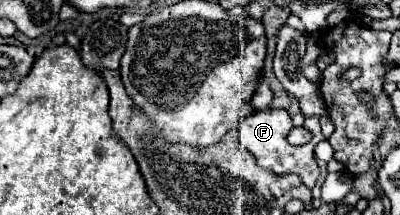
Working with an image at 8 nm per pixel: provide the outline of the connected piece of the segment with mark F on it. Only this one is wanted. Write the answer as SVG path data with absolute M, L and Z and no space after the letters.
M268 108L268 110L258 110L252 112L240 126L240 142L244 144L246 150L250 150L256 156L258 166L272 170L276 174L298 174L302 178L302 182L308 188L314 188L316 178L320 174L320 168L316 166L316 156L314 156L315 146L324 140L322 130L320 130L320 122L318 118L310 118L304 122L304 126L312 132L312 140L309 145L305 144L303 147L290 146L286 142L286 134L292 130L292 118L288 114L288 110L284 108Z

